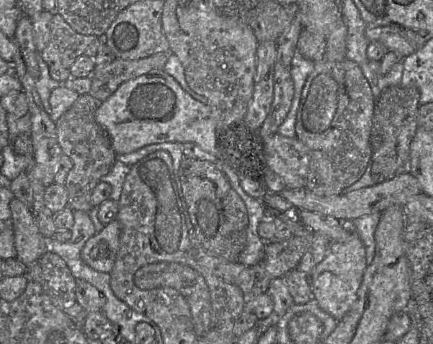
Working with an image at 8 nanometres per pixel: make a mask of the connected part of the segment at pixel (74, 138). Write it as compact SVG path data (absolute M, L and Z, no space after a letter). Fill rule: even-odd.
M89 94L79 95L72 106L55 122L58 143L64 155L72 160L72 168L67 174L65 188L68 193L68 207L73 211L88 213L92 208L91 195L116 161L111 139L107 131L95 120L95 112L101 101Z

